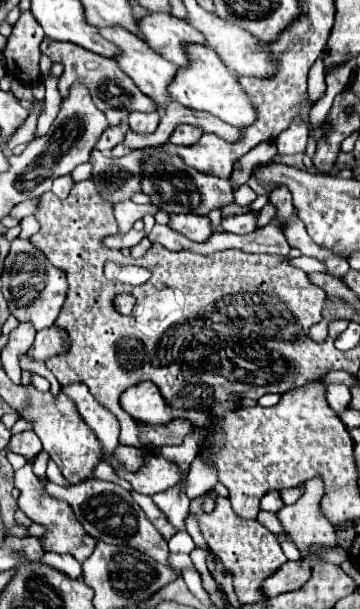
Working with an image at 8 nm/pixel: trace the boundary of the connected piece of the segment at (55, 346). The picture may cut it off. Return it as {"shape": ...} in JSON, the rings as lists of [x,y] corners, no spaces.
{"shape":[[[58,327],[42,329],[36,333],[36,341],[28,349],[28,355],[32,359],[46,359],[50,355],[58,355],[66,349],[66,333],[60,331]]]}

